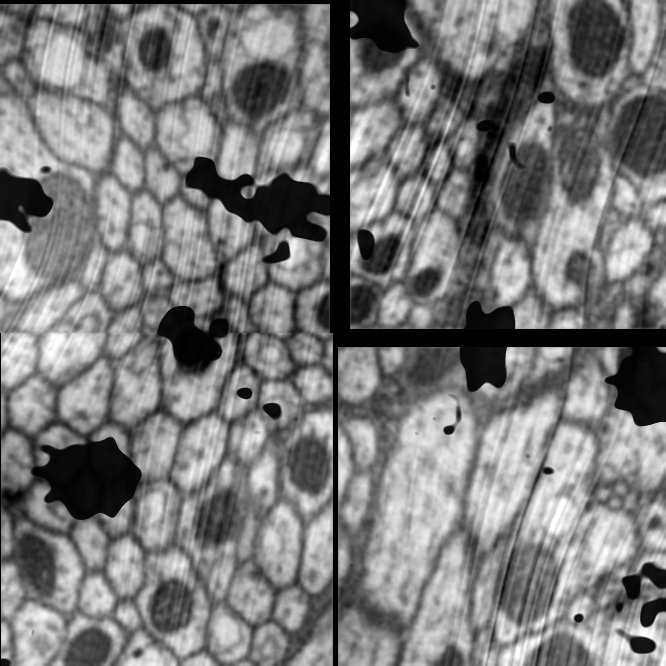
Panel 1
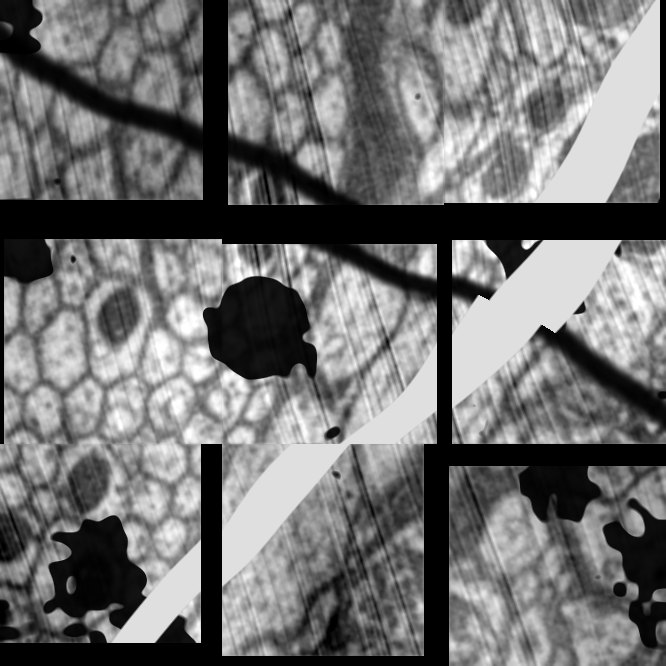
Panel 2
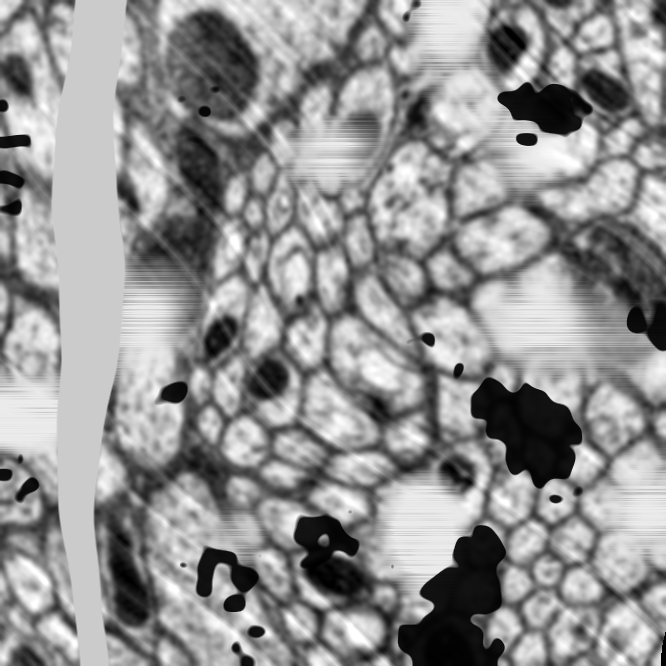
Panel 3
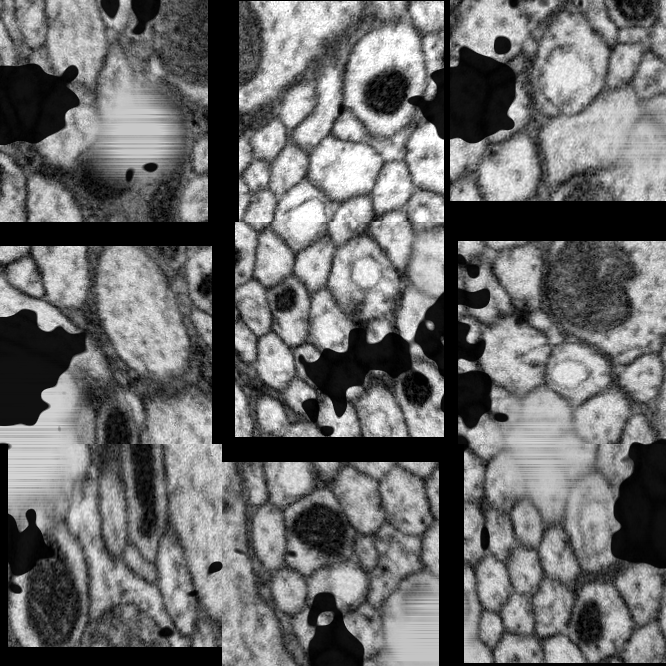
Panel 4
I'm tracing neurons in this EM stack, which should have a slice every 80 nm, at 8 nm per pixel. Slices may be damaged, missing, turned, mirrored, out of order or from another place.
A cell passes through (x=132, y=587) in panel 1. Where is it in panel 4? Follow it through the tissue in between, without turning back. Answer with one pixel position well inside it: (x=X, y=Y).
(x=493, y=582)

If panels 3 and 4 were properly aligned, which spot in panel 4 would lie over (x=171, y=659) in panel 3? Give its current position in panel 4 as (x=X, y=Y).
(x=175, y=591)

